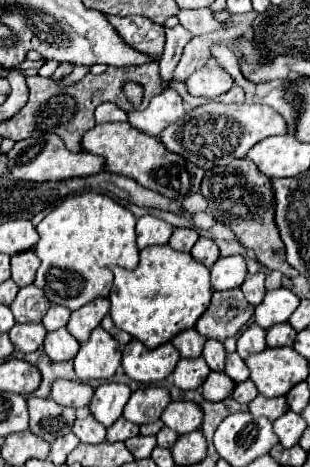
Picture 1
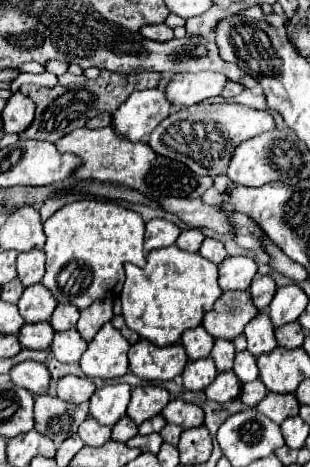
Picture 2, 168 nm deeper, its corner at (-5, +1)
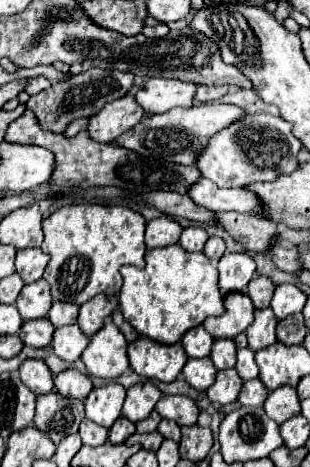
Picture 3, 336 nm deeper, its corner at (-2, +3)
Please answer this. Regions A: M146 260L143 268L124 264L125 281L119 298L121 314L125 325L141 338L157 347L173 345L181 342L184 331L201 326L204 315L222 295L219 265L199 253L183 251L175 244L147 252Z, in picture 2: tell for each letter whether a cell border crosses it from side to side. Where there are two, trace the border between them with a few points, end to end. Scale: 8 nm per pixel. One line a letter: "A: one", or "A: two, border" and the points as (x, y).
A: one

